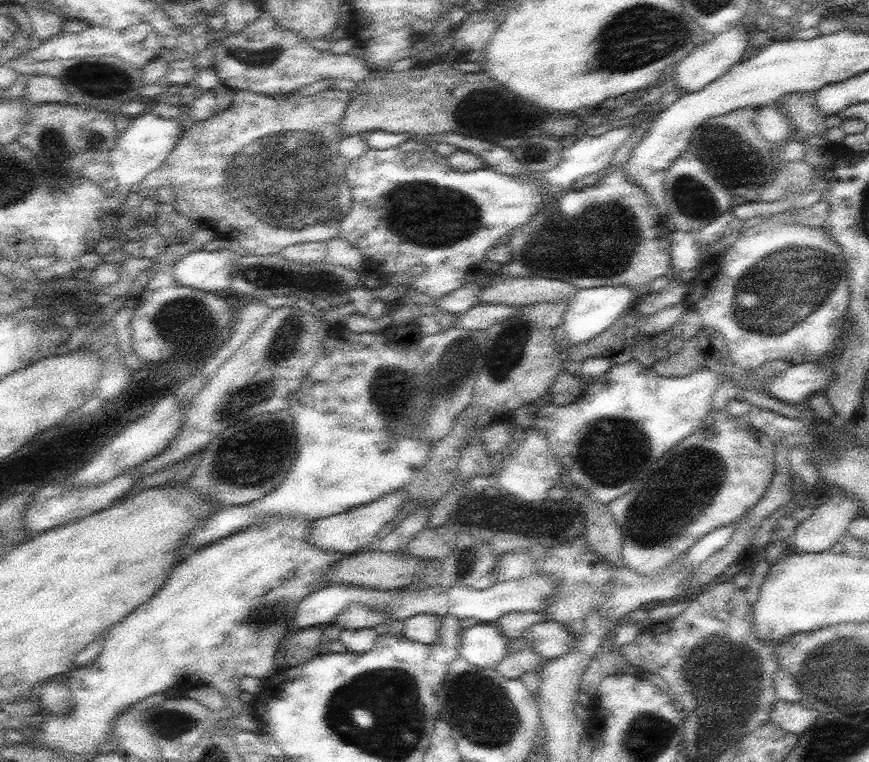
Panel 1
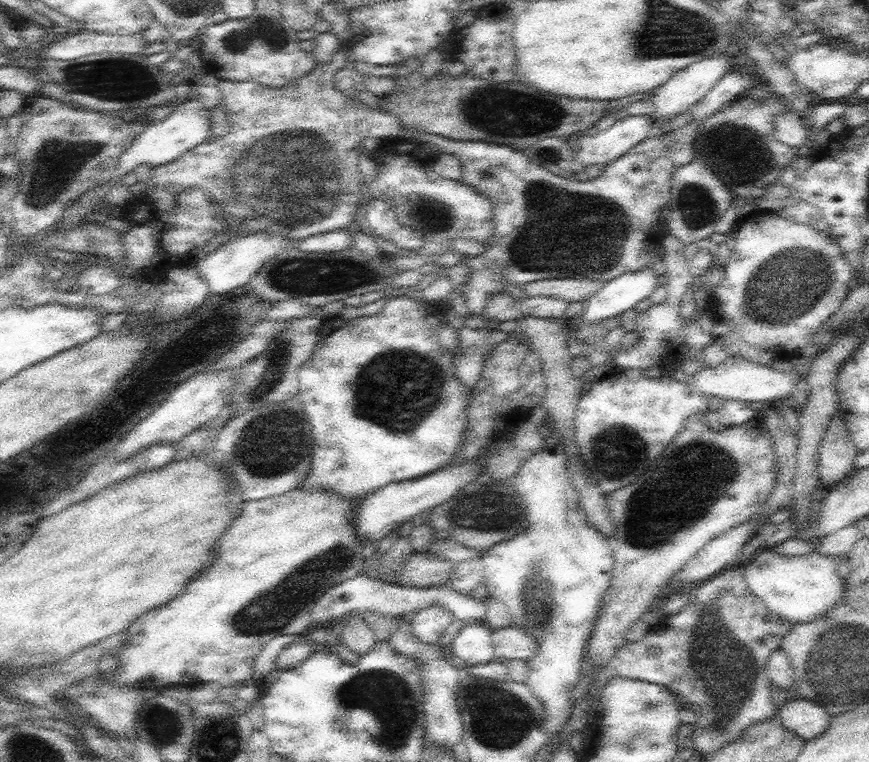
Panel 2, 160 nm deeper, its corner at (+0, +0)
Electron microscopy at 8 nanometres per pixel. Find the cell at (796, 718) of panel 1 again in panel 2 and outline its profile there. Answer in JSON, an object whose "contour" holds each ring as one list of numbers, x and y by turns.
{"contour":[[798,698,788,701,778,710,784,726,805,741,812,740,826,732,833,717,817,702]]}

